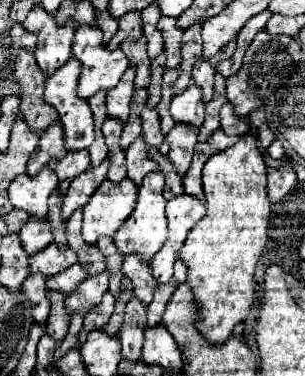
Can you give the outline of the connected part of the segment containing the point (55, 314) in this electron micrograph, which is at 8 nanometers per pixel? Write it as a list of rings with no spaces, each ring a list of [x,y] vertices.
[[[49,291],[47,297],[51,301],[51,313],[49,313],[49,319],[47,319],[45,333],[49,337],[53,337],[57,343],[61,343],[65,339],[65,333],[67,333],[71,315],[65,309],[65,297],[63,295],[59,295],[55,291]]]

